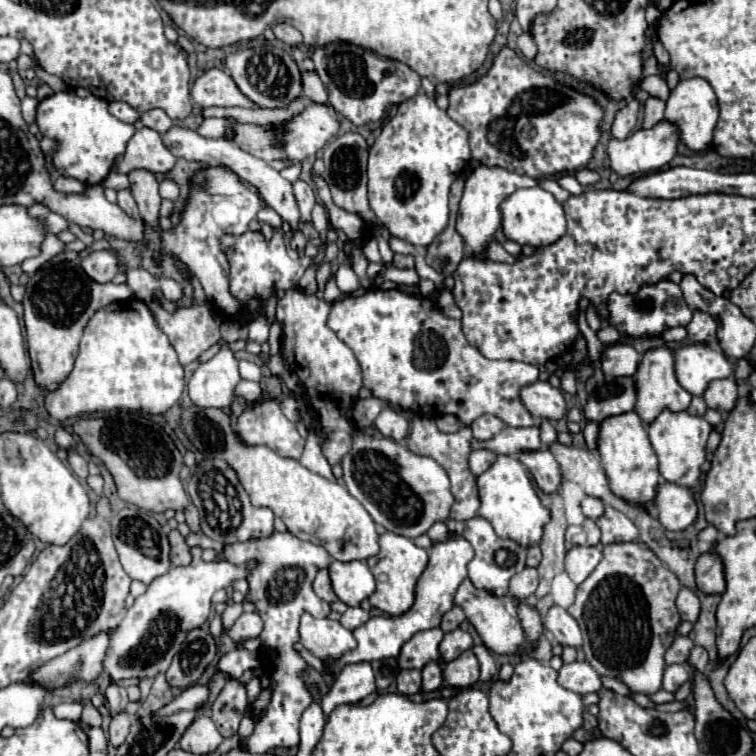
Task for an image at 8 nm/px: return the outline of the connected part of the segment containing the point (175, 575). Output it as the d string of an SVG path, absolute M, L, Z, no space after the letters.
M190 548L192 562L188 566L170 568L148 584L148 590L138 596L132 608L128 608L122 624L110 632L110 648L106 652L104 668L114 680L122 678L154 678L166 672L174 654L182 648L186 632L200 628L208 622L210 604L214 592L230 584L230 572L222 560L204 562L202 548Z

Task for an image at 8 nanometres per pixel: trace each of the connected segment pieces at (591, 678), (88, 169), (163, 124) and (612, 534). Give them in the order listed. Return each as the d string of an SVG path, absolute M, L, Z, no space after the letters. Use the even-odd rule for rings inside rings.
M588 662L562 664L562 668L558 670L558 684L576 694L598 692L602 688L598 672Z
M56 92L50 98L44 98L38 104L38 116L36 124L42 132L42 136L58 140L58 150L54 152L54 164L64 176L72 176L86 186L100 184L118 154L124 154L126 142L136 132L132 124L122 124L114 116L110 116L106 108L106 100L88 96L78 98L70 92Z
M154 108L154 110L150 110L150 112L144 112L144 114L142 114L142 124L144 124L146 128L152 128L152 130L160 132L160 134L164 134L166 130L172 128L172 120L170 120L168 114L166 114L164 110L160 110L160 108Z
M606 506L604 514L596 520L598 528L602 530L602 544L614 542L632 542L638 540L638 528L618 510Z

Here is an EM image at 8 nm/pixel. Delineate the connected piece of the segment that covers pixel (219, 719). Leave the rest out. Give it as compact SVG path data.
M230 678L210 710L210 718L214 720L216 728L224 738L230 738L238 732L246 706L248 706L246 684L242 684L236 678Z

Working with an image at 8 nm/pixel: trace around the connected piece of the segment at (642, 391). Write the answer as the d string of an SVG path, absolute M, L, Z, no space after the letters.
M660 346L660 348L648 350L642 356L640 364L638 364L634 380L636 380L636 388L638 388L636 412L644 420L644 424L650 424L664 408L670 408L672 412L686 410L688 404L690 404L690 400L692 400L692 394L686 392L678 384L678 380L676 380L676 374L674 374L674 352L668 346Z

